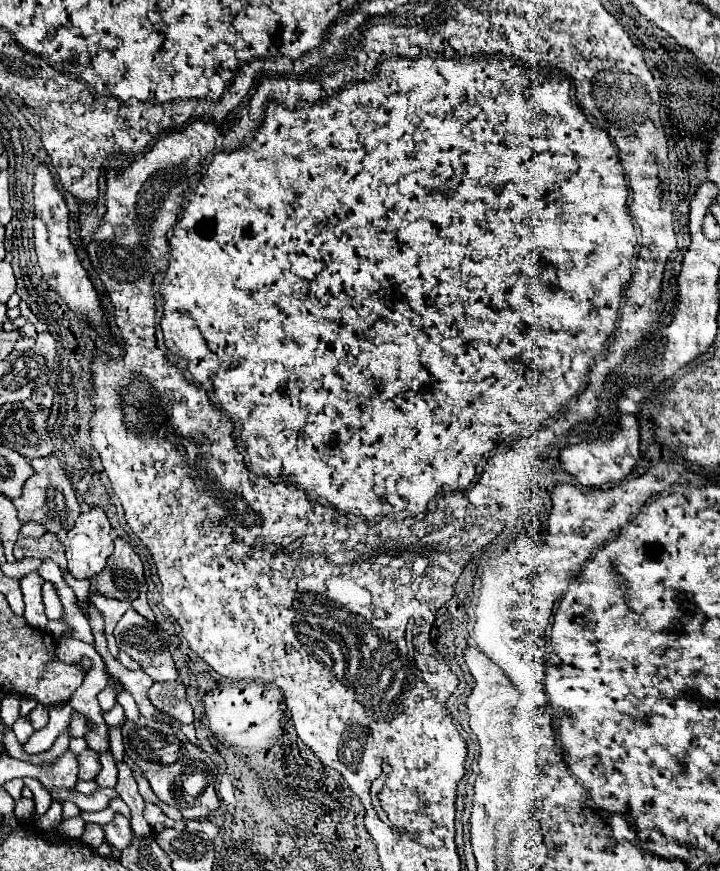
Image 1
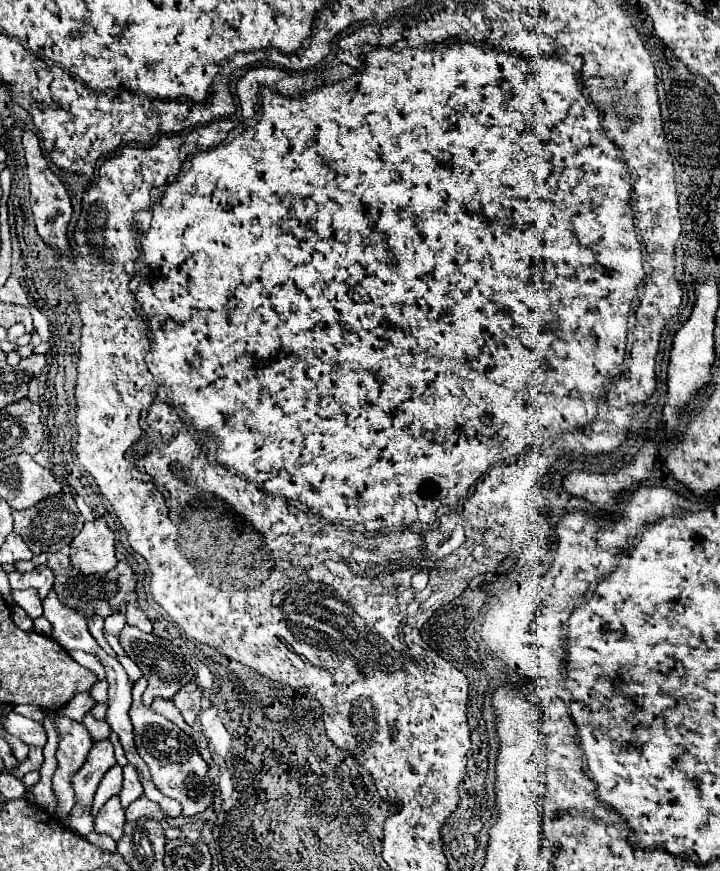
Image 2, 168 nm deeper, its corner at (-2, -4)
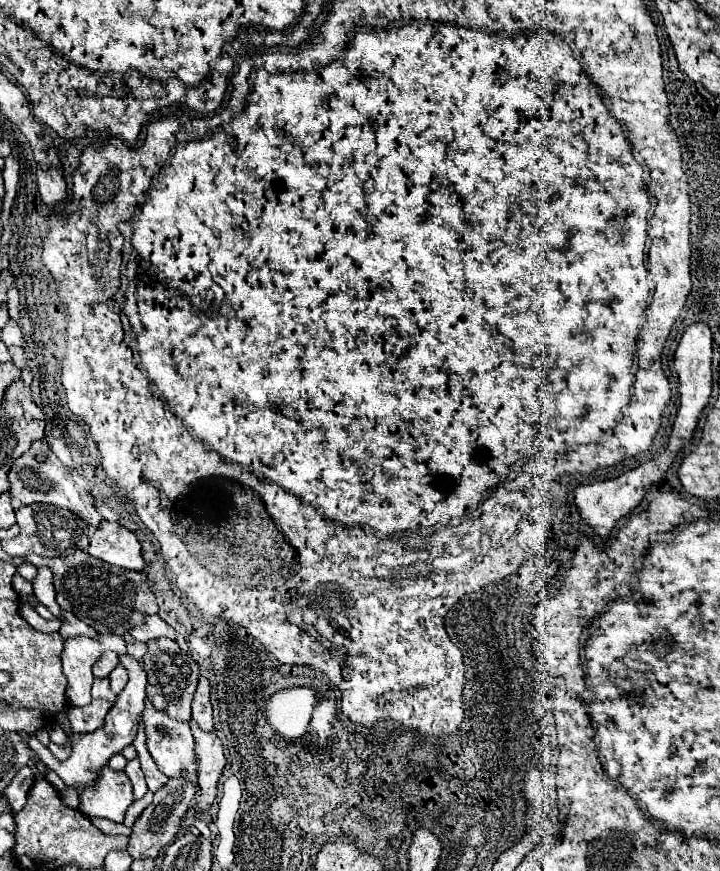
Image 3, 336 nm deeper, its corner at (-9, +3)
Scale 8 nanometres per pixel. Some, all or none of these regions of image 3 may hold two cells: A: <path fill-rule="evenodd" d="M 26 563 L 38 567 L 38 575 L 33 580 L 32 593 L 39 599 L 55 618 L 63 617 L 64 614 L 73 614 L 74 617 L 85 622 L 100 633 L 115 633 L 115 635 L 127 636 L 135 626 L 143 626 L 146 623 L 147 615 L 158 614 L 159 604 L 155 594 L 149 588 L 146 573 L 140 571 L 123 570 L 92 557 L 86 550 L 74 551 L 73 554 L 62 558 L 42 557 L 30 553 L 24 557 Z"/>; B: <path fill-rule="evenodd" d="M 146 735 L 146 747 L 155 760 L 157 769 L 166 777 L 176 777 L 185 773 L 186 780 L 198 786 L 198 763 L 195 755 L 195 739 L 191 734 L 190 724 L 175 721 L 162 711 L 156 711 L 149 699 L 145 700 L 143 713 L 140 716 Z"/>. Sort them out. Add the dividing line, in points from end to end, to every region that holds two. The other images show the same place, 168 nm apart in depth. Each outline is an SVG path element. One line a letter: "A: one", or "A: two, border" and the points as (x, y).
A: two, border (38, 568), (47, 567), (51, 571), (55, 599), (63, 614)
B: one

